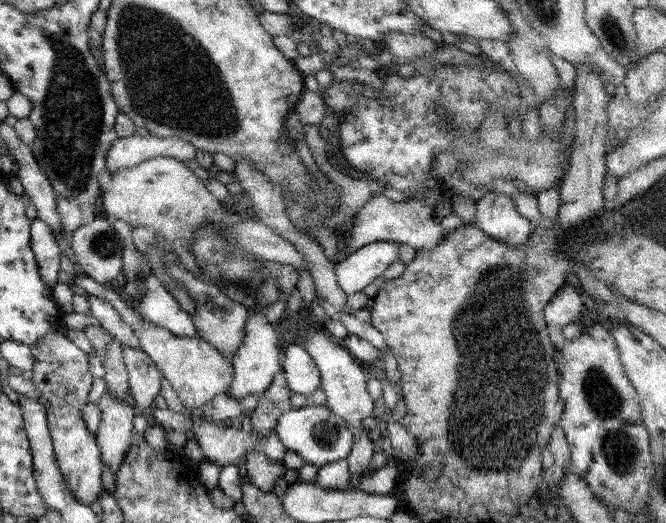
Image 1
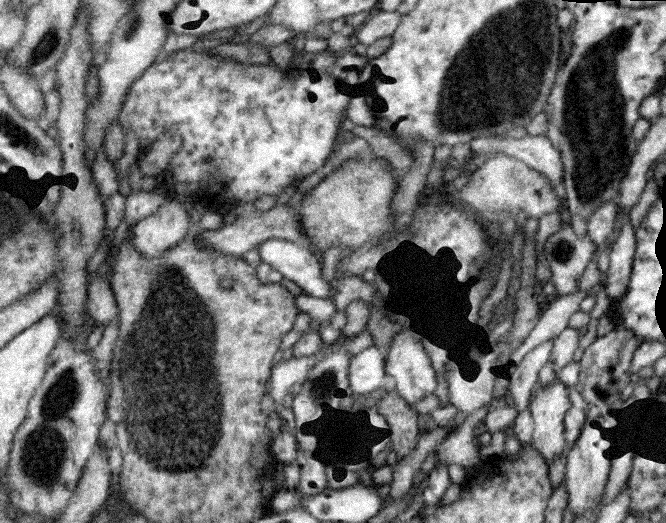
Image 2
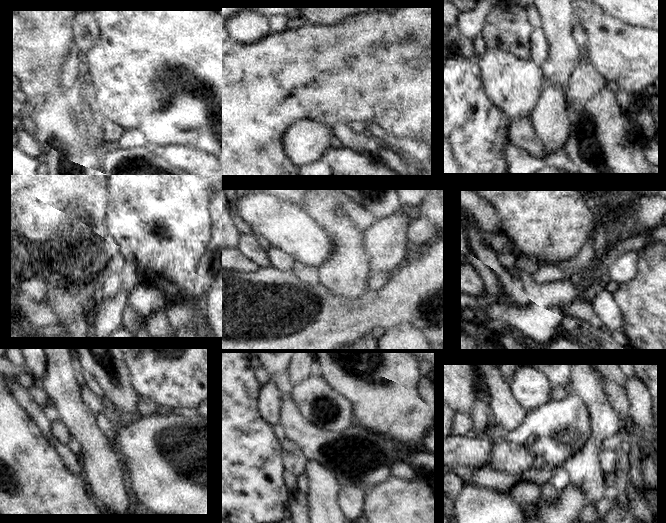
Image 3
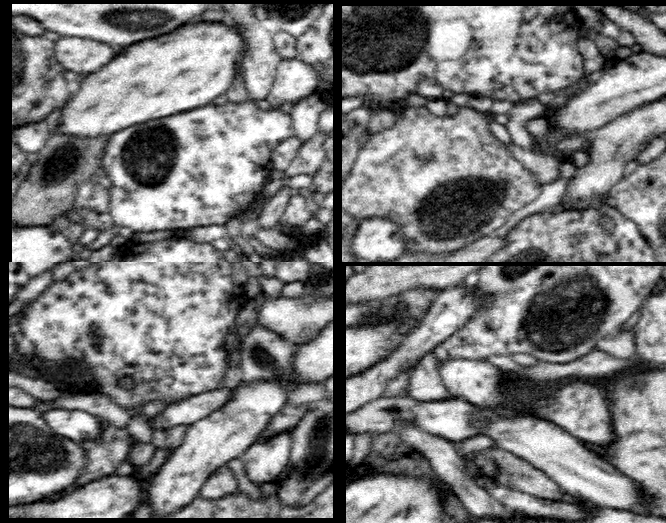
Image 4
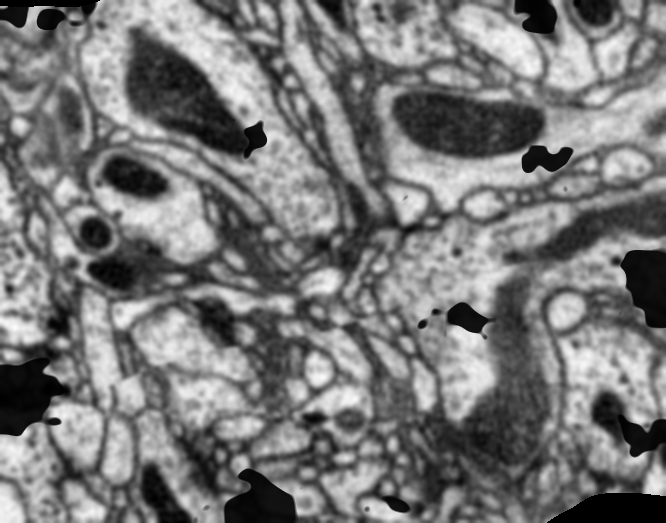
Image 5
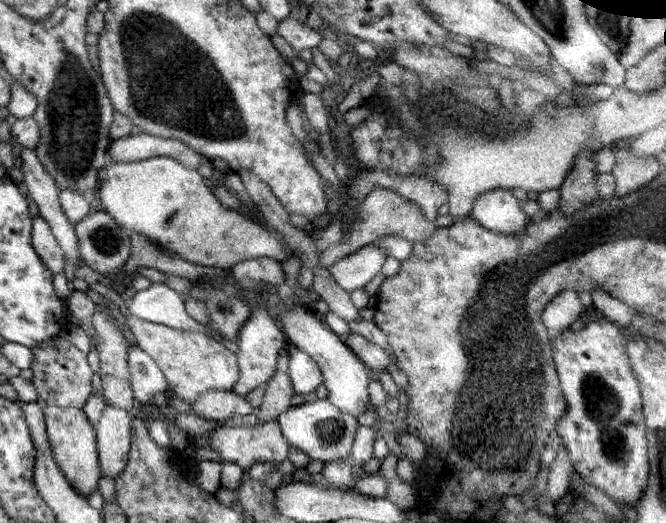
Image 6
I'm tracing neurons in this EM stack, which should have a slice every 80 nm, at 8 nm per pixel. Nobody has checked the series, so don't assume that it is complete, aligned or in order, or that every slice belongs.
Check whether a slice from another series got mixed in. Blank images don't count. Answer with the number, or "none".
4

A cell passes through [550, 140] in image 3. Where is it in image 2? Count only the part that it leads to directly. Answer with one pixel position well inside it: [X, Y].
[548, 407]

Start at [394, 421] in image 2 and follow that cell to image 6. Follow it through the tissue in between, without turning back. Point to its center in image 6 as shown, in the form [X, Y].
[278, 392]

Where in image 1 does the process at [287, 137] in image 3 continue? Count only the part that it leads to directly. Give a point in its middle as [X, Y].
[561, 311]

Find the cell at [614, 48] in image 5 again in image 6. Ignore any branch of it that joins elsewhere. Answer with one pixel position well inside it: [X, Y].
[648, 29]

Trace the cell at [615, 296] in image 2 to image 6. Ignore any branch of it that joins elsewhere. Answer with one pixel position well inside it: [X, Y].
[43, 243]

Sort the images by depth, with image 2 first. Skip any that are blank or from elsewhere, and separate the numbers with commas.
2, 1, 6, 5, 3

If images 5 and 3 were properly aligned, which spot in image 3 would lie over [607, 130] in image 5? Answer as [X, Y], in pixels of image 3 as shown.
[385, 313]

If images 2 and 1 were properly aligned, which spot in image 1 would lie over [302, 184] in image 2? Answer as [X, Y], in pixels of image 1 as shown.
[363, 184]

